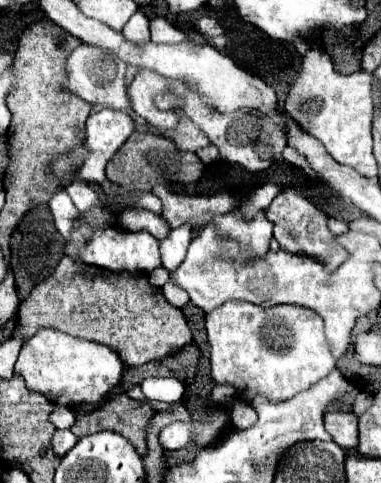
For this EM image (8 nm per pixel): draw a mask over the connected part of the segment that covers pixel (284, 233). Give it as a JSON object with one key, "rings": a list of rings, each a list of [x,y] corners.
{"rings":[[[277,196],[275,208],[277,210],[271,210],[269,206],[265,216],[269,222],[273,222],[273,236],[277,238],[281,248],[293,254],[307,254],[307,256],[321,258],[321,262],[325,264],[325,270],[333,270],[345,262],[345,250],[337,248],[337,244],[333,242],[335,236],[327,228],[327,216],[321,210],[317,210],[313,202],[309,202],[303,196],[283,196],[283,202],[281,202],[281,196]]]}

